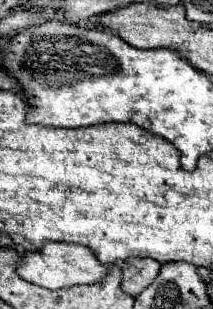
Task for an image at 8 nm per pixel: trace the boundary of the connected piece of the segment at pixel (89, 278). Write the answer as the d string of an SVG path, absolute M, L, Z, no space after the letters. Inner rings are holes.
M44 242L44 246L36 252L24 252L18 260L18 276L22 280L30 280L36 286L60 290L74 284L94 284L100 282L108 274L108 266L100 264L92 250L78 244L60 244L60 242Z

